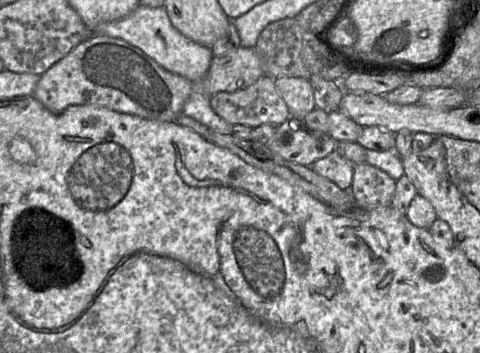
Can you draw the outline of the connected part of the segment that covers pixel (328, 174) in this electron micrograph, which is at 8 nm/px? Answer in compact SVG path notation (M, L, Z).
M333 151L324 158L315 161L311 168L320 176L334 182L343 190L350 190L354 164Z

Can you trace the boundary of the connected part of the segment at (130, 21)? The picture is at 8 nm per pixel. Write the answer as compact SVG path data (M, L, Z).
M139 4L129 15L102 24L94 34L121 38L141 49L164 69L190 81L203 79L214 57L210 47L187 38L172 25L164 6L152 8Z

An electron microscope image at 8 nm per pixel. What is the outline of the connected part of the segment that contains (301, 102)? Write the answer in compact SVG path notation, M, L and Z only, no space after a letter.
M279 77L274 79L274 83L291 116L303 118L316 107L309 80L300 77Z

